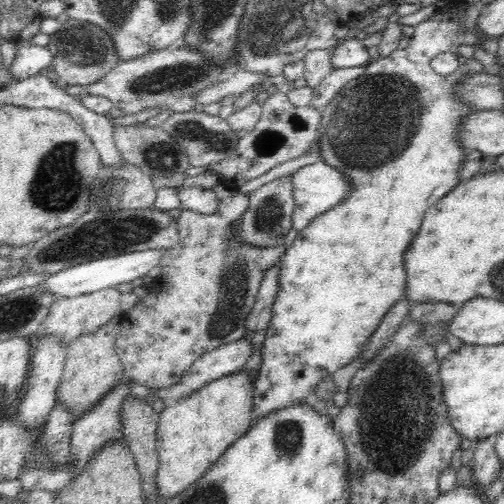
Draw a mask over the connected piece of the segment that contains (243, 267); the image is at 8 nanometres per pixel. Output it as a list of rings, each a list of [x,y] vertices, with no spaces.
[[[233,191],[233,195],[219,202],[214,214],[197,214],[188,209],[177,218],[179,239],[162,257],[159,276],[149,281],[142,300],[126,310],[130,322],[128,340],[116,339],[116,354],[120,357],[126,378],[152,389],[168,388],[187,373],[192,363],[204,352],[224,342],[236,342],[247,333],[246,321],[261,287],[265,271],[279,262],[285,247],[263,249],[234,241],[234,230],[248,209],[248,195]]]

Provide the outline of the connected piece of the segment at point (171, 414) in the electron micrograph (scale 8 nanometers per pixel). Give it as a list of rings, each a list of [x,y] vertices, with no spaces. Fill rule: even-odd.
[[[245,369],[221,376],[188,396],[165,406],[159,414],[156,450],[159,467],[157,493],[161,500],[172,498],[196,482],[236,438],[246,434],[254,418],[254,383]]]

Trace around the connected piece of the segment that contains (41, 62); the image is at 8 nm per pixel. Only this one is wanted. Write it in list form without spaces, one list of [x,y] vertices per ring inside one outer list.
[[[26,42],[18,46],[10,69],[14,78],[30,78],[38,73],[49,72],[53,61],[53,54],[47,46],[41,46]]]

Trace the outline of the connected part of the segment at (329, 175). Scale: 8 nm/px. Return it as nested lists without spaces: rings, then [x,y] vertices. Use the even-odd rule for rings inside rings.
[[[324,161],[302,166],[291,178],[295,201],[291,223],[294,230],[298,231],[306,228],[312,218],[339,204],[348,190],[345,176]]]

